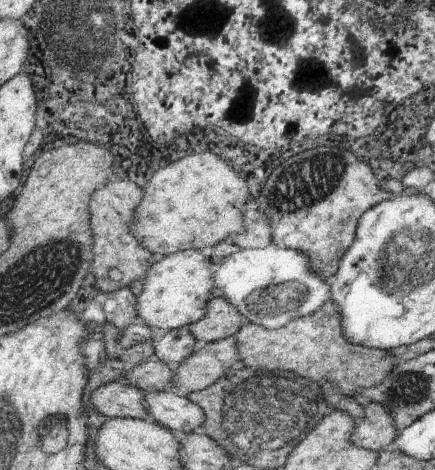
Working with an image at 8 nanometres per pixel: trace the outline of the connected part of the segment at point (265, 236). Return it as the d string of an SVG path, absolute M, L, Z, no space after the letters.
M258 210L244 212L244 221L248 228L243 233L233 236L232 242L244 249L258 249L260 246L272 244L272 230L268 226L268 218Z

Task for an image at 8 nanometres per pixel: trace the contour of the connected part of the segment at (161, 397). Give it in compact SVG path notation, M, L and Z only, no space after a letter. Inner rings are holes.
M152 391L144 393L144 402L148 408L150 419L162 424L164 428L168 428L175 433L196 433L203 430L206 416L204 410L194 404L188 397L180 397L174 392L168 391Z

